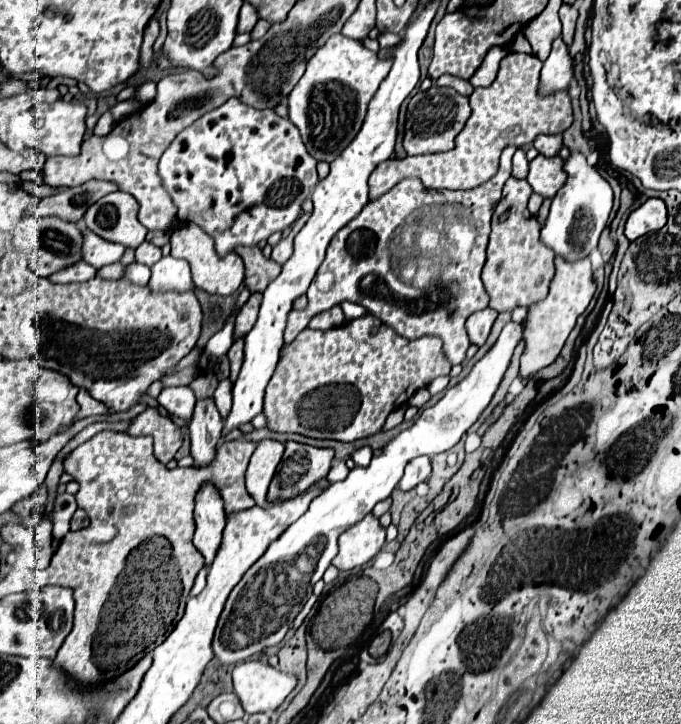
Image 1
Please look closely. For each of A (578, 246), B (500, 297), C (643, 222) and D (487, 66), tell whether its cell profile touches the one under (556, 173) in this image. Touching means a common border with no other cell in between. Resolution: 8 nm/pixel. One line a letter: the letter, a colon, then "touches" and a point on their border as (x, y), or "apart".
A: touches (564, 182)
B: touches (529, 184)
C: apart
D: apart

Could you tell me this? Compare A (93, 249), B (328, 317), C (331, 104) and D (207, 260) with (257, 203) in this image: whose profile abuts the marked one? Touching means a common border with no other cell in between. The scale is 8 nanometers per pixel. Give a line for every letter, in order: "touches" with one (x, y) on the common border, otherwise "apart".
A: apart
B: apart
C: touches (301, 137)
D: touches (209, 236)

